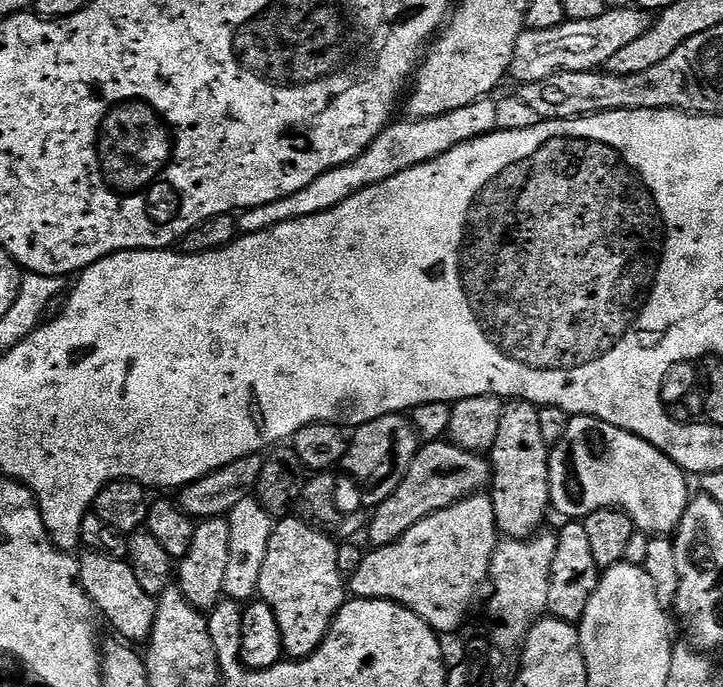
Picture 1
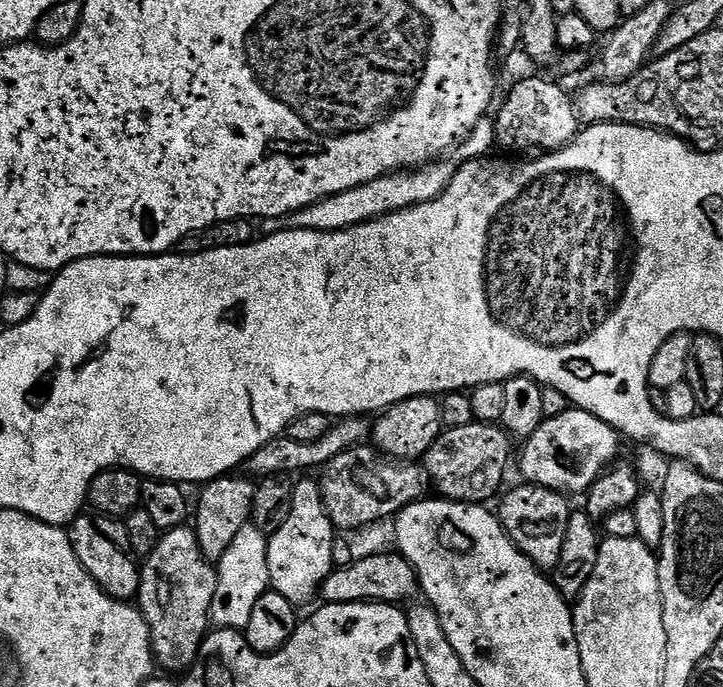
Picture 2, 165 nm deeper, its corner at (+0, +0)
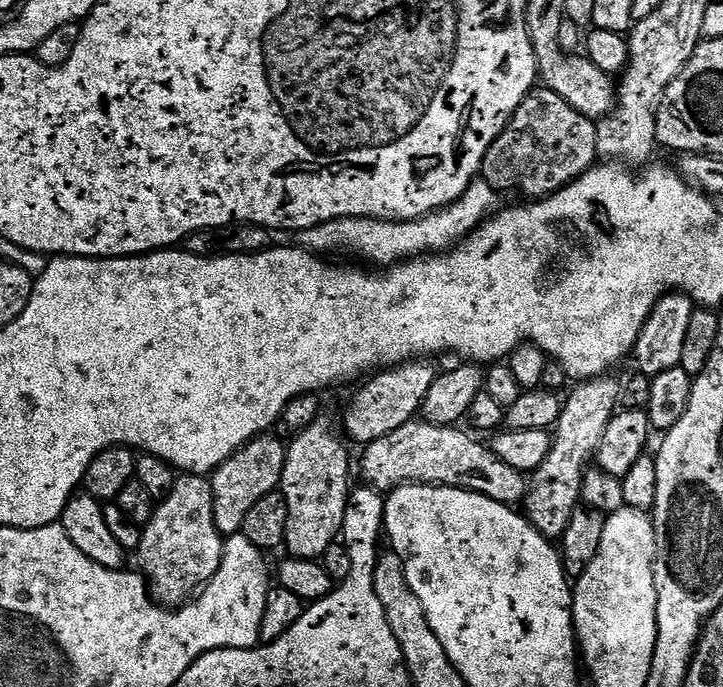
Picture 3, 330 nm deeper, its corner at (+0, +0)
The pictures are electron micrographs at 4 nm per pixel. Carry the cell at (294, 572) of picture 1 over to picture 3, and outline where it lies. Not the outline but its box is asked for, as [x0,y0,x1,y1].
[278,418,350,561]

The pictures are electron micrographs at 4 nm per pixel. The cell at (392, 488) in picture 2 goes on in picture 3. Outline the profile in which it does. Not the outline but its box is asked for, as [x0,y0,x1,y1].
[360,418,529,506]

